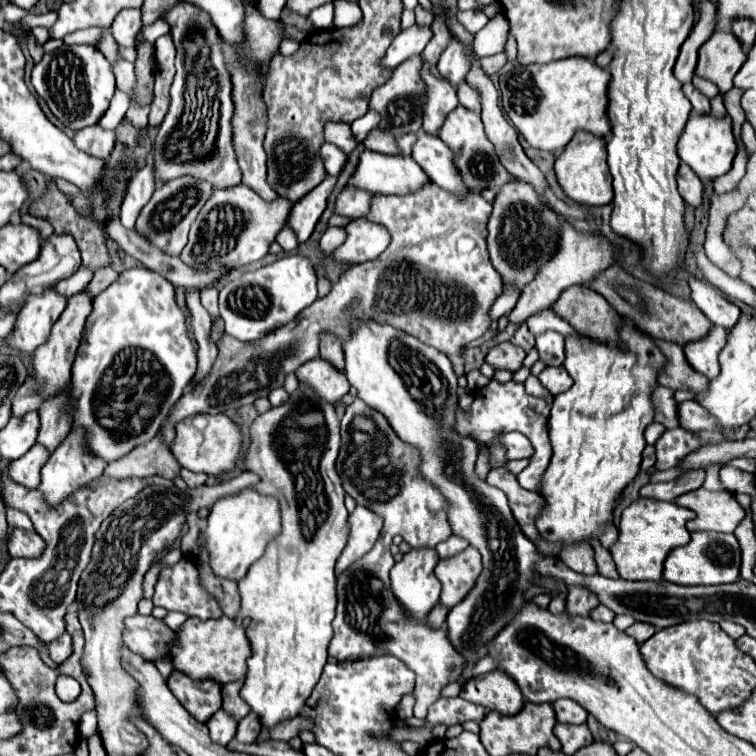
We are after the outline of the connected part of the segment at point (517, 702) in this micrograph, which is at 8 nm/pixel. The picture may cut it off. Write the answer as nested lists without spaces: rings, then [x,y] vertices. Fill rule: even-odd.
[[[502,670],[466,680],[460,698],[480,704],[486,710],[496,710],[500,714],[516,714],[524,706],[524,696],[518,684]]]

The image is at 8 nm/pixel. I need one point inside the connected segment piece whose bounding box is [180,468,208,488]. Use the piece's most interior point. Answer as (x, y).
(193, 480)

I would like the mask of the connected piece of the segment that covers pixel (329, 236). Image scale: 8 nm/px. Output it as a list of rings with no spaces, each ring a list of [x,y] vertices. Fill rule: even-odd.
[[[328,228],[324,232],[324,236],[320,238],[320,254],[322,256],[330,256],[334,252],[334,248],[338,248],[346,238],[344,228]]]

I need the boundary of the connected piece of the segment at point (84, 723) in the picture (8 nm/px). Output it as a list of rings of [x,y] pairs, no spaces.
[[[95,708],[85,712],[78,726],[79,733],[85,739],[88,739],[97,728],[97,714]]]

